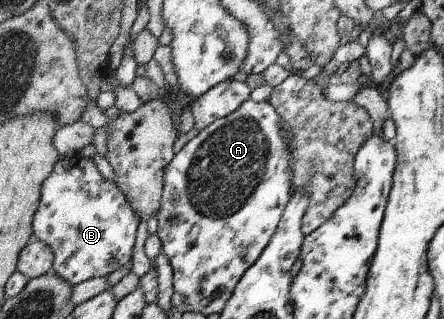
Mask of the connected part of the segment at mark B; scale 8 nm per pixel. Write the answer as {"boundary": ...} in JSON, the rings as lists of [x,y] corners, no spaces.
{"boundary":[[[61,155],[43,191],[34,233],[56,253],[57,275],[76,286],[93,278],[105,278],[131,261],[139,219],[115,182],[101,177],[93,158]]]}

